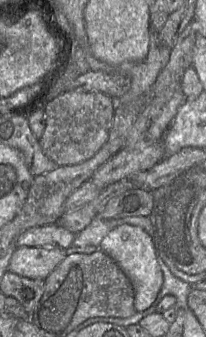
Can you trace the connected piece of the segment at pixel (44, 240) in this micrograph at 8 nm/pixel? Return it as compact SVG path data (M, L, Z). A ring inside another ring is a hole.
M50 224L29 228L16 239L16 246L57 247L67 250L73 244L75 234L57 225Z

